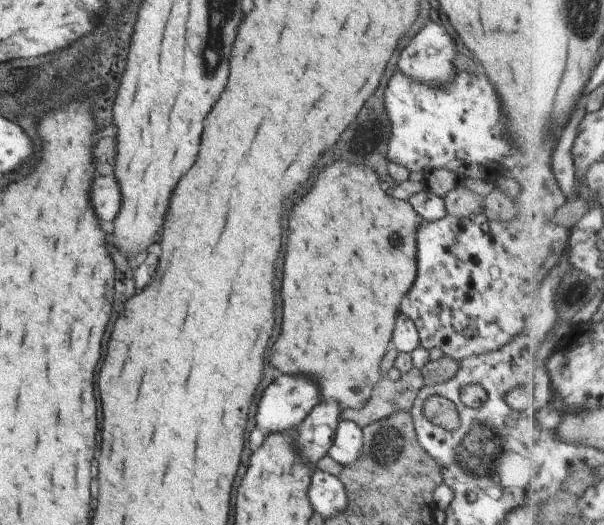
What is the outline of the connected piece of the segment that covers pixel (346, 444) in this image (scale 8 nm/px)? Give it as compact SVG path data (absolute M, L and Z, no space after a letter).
M340 420L328 454L342 466L356 462L363 454L363 436L362 428L354 421Z

